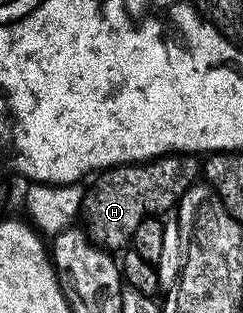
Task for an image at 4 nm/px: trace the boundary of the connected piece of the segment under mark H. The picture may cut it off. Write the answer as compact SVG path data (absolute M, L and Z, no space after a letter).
M190 154L166 155L145 164L113 166L101 171L85 189L82 201L81 215L87 222L86 231L91 242L110 252L125 249L142 219L173 211L186 190L197 183L200 173L199 157Z

